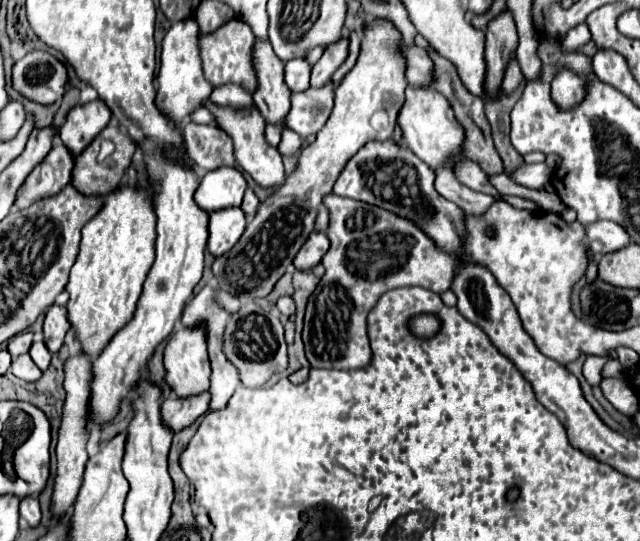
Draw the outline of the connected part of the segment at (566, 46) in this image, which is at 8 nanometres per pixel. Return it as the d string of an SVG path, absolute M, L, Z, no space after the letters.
M582 22L582 24L574 26L562 40L564 40L564 42L562 42L562 50L564 50L564 52L578 52L584 44L588 44L588 42L592 40L592 34L590 34L590 30L586 28L586 24Z

